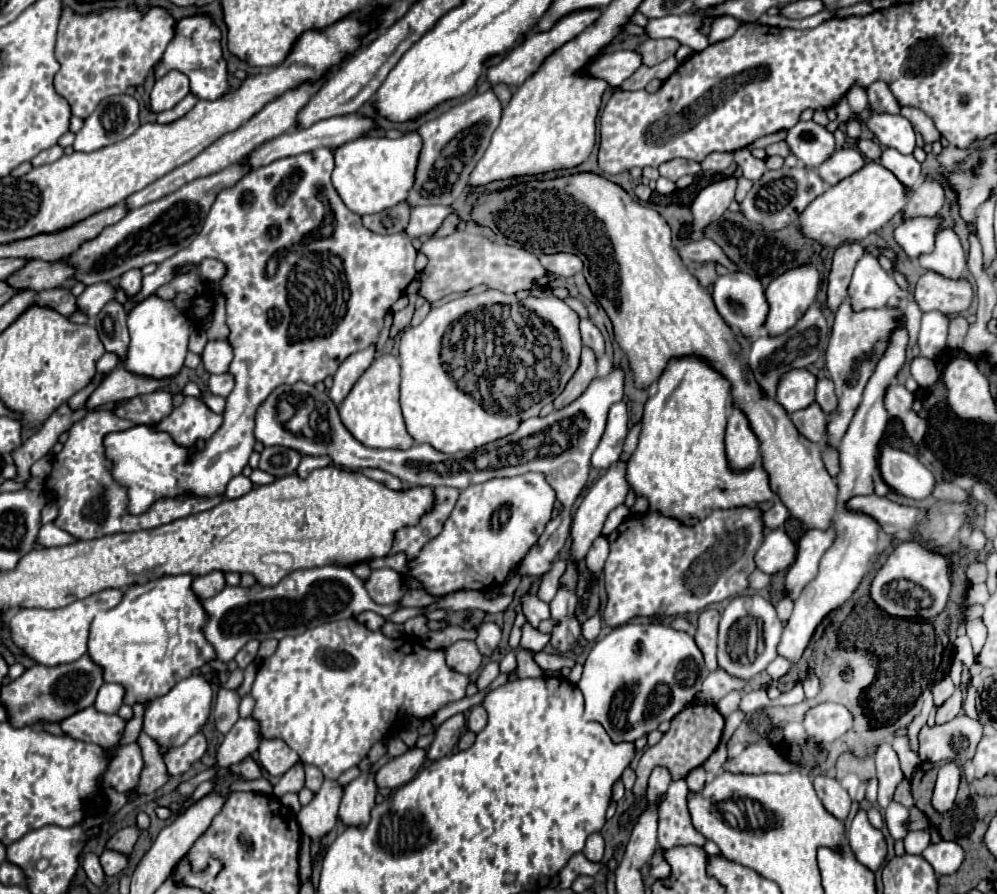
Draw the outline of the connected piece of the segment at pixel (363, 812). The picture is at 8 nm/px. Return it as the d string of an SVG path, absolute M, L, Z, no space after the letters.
M368 756L358 764L360 776L352 780L342 794L340 800L340 810L338 816L346 826L366 826L370 820L370 810L374 808L374 798L376 798L376 772L372 770L372 762Z

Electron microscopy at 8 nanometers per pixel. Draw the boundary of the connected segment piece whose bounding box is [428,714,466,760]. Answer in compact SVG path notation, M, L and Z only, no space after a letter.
M456 714L452 718L448 718L436 732L436 738L428 750L428 758L430 760L440 760L442 756L450 754L460 738L460 732L464 728L464 714Z

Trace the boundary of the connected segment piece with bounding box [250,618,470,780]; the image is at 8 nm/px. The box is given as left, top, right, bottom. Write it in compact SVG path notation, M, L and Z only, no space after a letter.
M350 618L350 620L344 620L344 622L338 622L338 624L322 624L318 628L312 628L312 630L306 630L298 636L286 636L278 642L278 648L276 652L266 658L260 668L258 668L258 674L256 674L256 680L252 684L252 698L256 700L256 706L254 706L254 712L252 716L260 722L260 728L262 728L262 736L264 738L280 738L284 740L302 760L302 764L312 764L312 766L318 766L322 770L322 774L330 780L338 778L344 770L356 766L366 754L368 750L384 740L390 732L394 730L402 730L402 720L408 716L408 714L414 714L416 718L430 718L438 708L450 704L450 702L456 702L460 698L466 696L466 688L470 684L470 676L464 676L464 674L458 674L454 670L450 670L444 662L444 650L428 650L420 644L418 638L414 638L414 646L412 646L412 638L410 636L400 636L398 640L392 640L392 638L386 638L382 632L372 632L368 630L364 624L358 624L356 618Z

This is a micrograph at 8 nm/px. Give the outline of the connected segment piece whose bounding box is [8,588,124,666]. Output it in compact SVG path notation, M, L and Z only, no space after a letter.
M108 588L98 594L90 594L82 600L76 600L64 608L56 610L44 610L44 608L22 608L10 618L10 632L14 642L24 648L24 652L36 660L38 664L44 666L58 666L58 664L68 664L78 658L82 658L88 652L88 634L90 634L90 624L98 612L110 610L118 606L122 600L122 590L118 588Z

